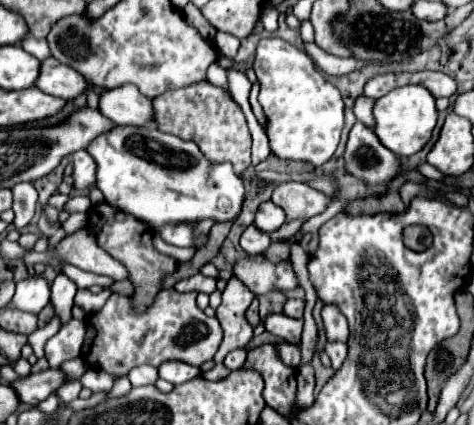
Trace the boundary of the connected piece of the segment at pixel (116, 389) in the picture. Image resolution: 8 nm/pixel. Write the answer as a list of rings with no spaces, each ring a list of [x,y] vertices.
[[[118,376],[114,380],[114,386],[112,386],[112,392],[110,392],[110,398],[118,398],[118,396],[124,396],[126,392],[130,392],[130,380],[128,376]]]

